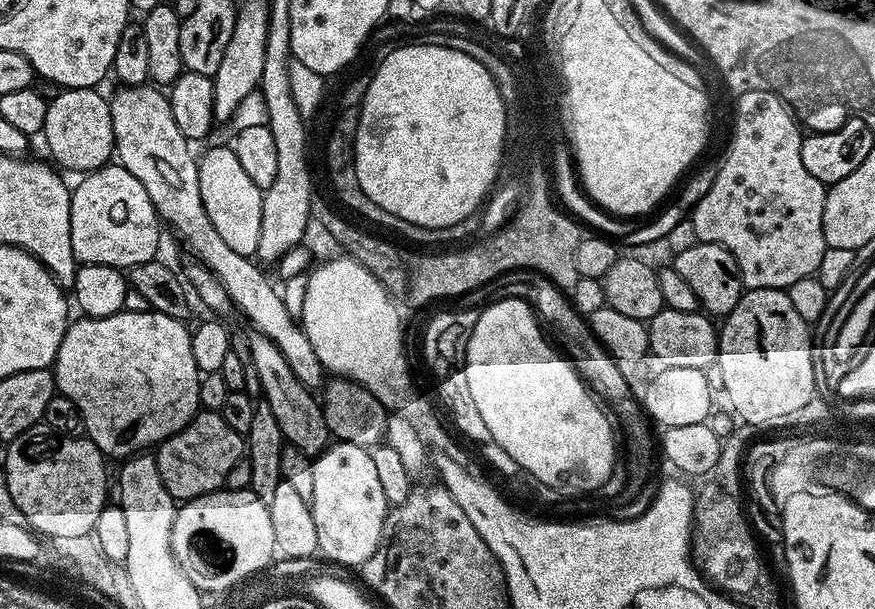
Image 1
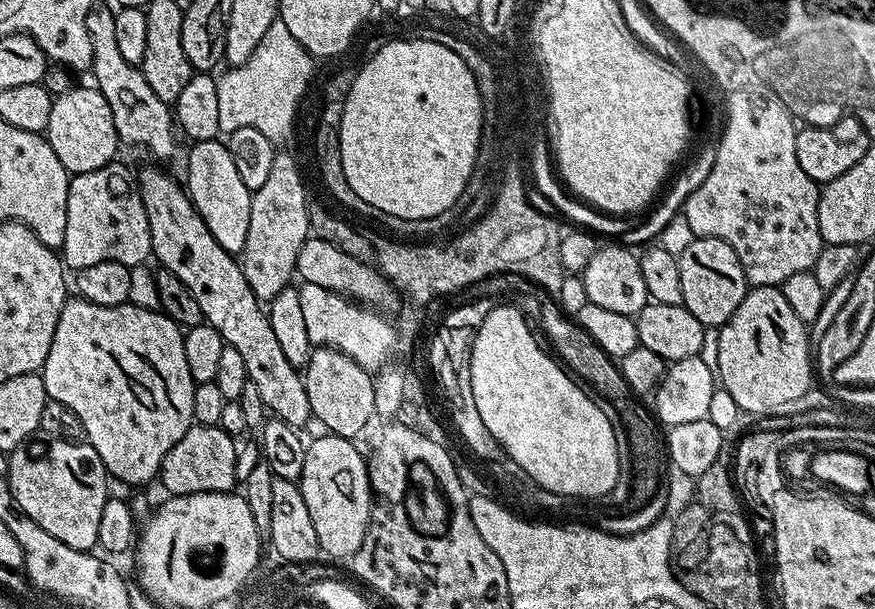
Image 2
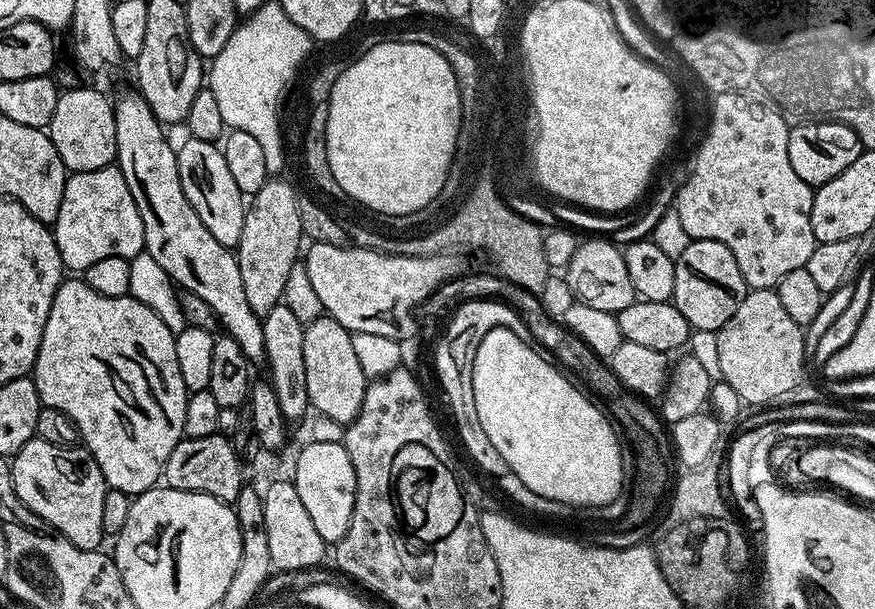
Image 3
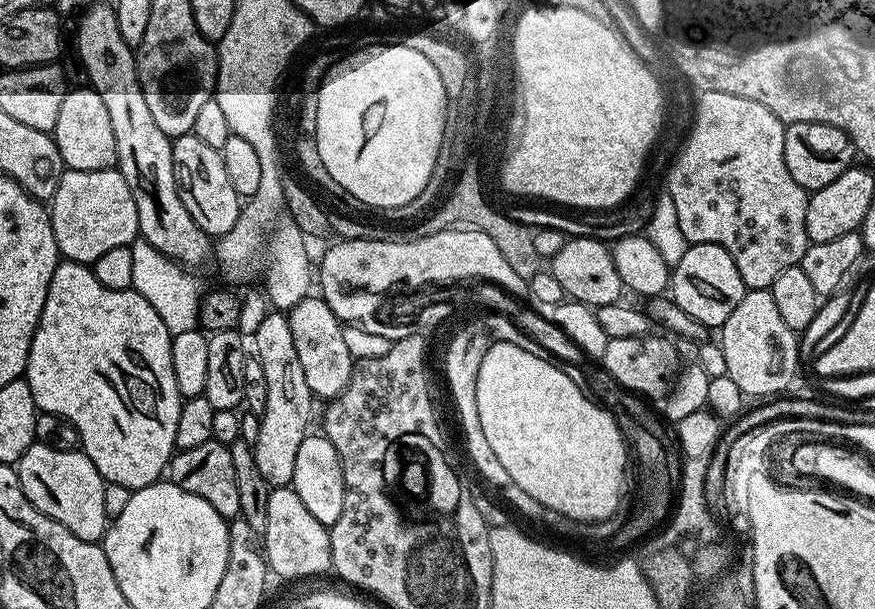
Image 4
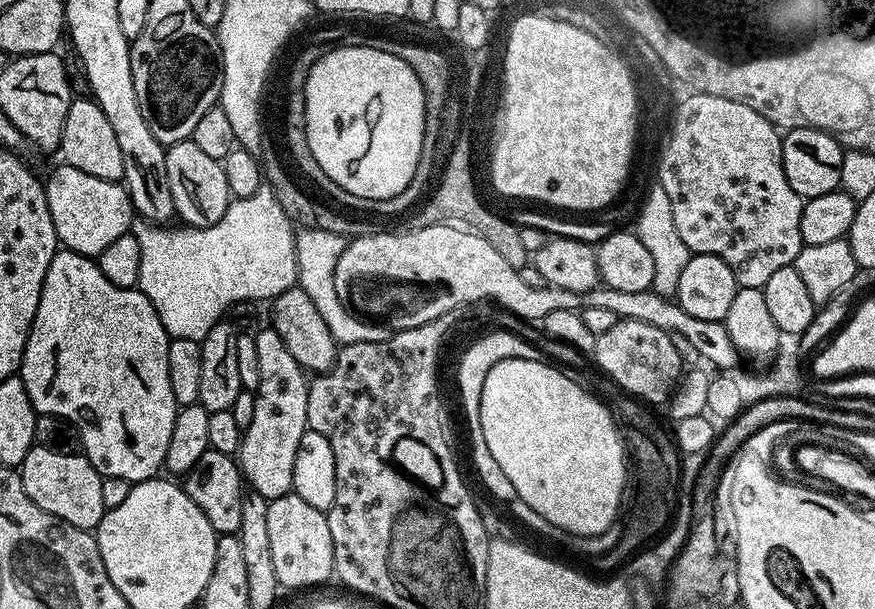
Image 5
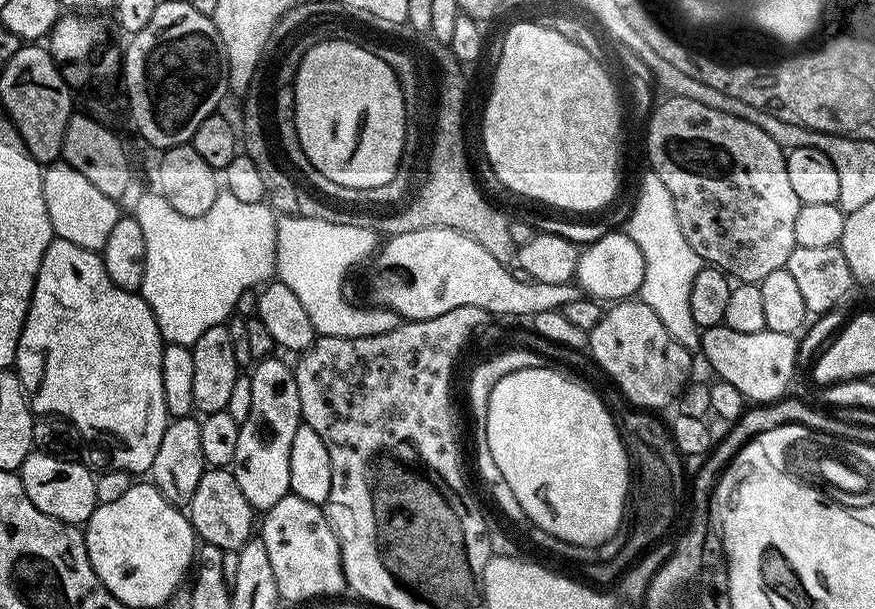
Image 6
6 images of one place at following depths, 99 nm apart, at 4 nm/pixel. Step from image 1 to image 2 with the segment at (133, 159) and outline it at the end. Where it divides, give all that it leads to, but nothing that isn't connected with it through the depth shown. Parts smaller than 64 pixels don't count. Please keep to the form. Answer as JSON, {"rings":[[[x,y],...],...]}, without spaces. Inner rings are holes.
{"rings":[[[97,6],[92,9],[92,13],[88,15],[86,18],[86,30],[90,34],[90,38],[92,39],[92,67],[90,69],[90,75],[93,76],[95,87],[100,89],[100,93],[102,94],[102,98],[106,98],[106,102],[110,102],[110,114],[114,114],[114,126],[116,127],[116,133],[120,135],[121,141],[125,145],[127,144],[145,144],[148,147],[148,152],[152,156],[157,156],[160,160],[168,160],[172,155],[176,152],[176,144],[172,141],[172,128],[174,132],[174,116],[170,111],[169,105],[164,104],[162,102],[162,98],[158,98],[158,94],[154,94],[154,90],[150,90],[150,82],[146,82],[146,78],[144,77],[143,71],[137,65],[131,64],[130,62],[126,62],[126,58],[122,58],[122,54],[118,51],[118,42],[114,38],[114,12],[110,7],[103,8],[103,6]]]}

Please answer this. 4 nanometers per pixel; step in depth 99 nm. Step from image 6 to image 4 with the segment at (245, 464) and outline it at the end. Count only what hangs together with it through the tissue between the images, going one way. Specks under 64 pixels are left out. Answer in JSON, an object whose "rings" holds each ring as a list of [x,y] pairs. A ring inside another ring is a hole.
{"rings":[[[270,310],[266,314],[259,323],[254,343],[256,343],[254,356],[260,360],[263,373],[266,374],[266,382],[269,383],[265,410],[258,416],[260,429],[256,432],[256,438],[254,437],[254,462],[257,463],[259,473],[269,486],[283,488],[291,485],[294,478],[294,462],[298,459],[298,446],[302,446],[302,442],[310,435],[308,423],[312,420],[314,397],[310,386],[306,386],[306,374],[302,370],[302,361],[298,359],[298,349],[294,346],[294,334],[290,334],[290,322],[283,311]]]}

